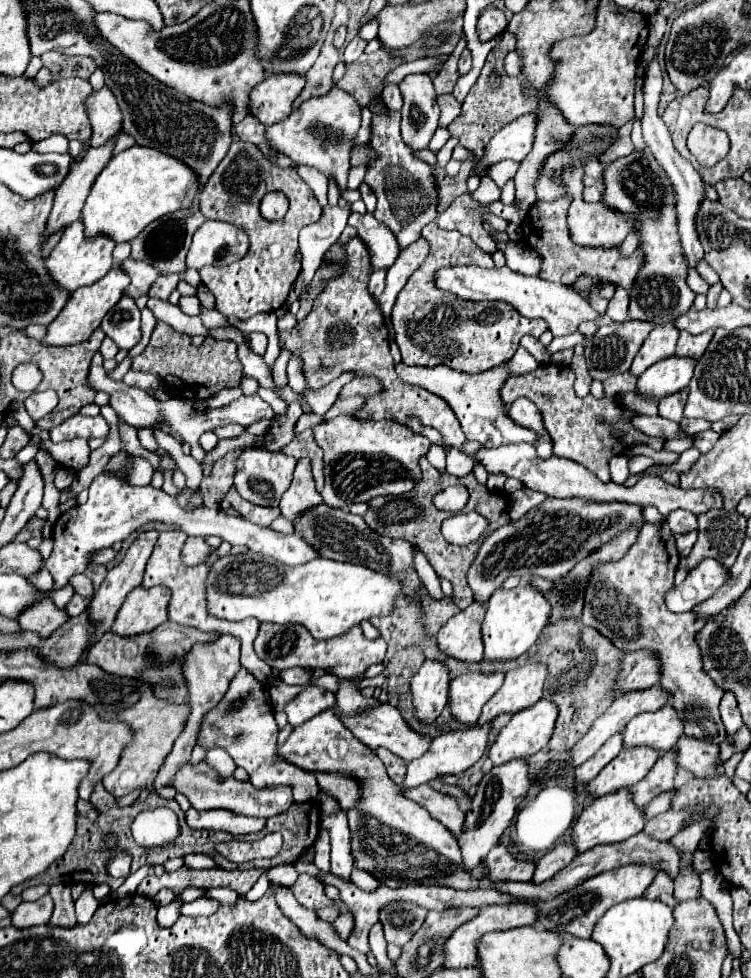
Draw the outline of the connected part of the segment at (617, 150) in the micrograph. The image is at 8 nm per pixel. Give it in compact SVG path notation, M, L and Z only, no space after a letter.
M628 122L626 126L620 128L620 136L618 140L610 146L610 150L606 150L602 156L600 156L600 162L612 162L620 156L628 156L634 146L632 146L632 140L630 140L630 132L632 132L632 122Z

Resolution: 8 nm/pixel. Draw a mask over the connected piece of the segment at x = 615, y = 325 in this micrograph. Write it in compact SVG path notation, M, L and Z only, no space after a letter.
M626 320L626 322L610 322L606 326L600 326L598 332L588 340L584 354L586 354L586 364L588 372L594 380L606 380L612 374L620 374L630 370L634 356L638 354L642 342L646 336L652 332L654 324L652 322L642 322L642 320Z

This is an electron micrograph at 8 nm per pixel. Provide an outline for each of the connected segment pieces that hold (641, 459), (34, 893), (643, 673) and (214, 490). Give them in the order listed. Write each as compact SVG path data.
M632 456L630 458L630 474L638 474L638 472L644 472L646 468L654 466L656 462L648 456Z
M46 884L32 886L32 888L26 888L26 890L22 892L22 900L38 900L38 898L42 898L44 894L48 894L48 886L46 886Z
M636 650L628 652L622 658L622 676L618 678L618 690L628 692L628 690L642 690L658 684L660 672L662 672L662 660L660 654L654 650Z
M240 450L228 452L224 458L214 462L210 476L202 478L202 492L204 492L204 506L208 508L218 508L222 496L230 490L232 480L234 480L234 460L240 454Z

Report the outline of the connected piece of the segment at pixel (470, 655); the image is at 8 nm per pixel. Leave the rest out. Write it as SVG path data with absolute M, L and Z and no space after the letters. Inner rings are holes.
M472 602L466 610L452 616L438 632L438 646L454 658L478 662L484 658L482 620L486 604Z

